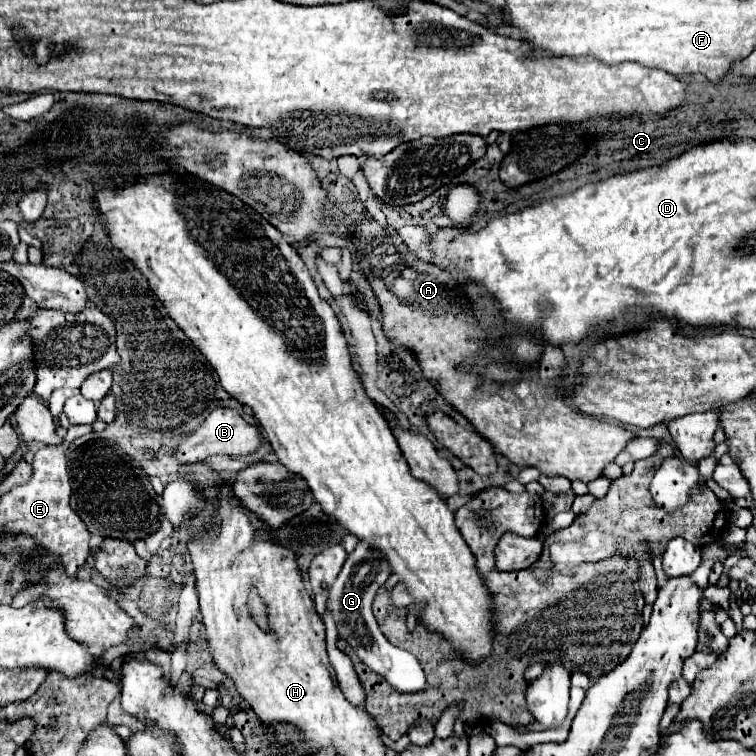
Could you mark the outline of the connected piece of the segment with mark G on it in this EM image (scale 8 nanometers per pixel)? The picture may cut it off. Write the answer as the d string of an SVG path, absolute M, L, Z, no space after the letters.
M360 541L360 545L348 555L336 581L330 585L326 607L336 621L338 637L344 637L350 643L350 647L356 651L356 655L362 659L366 667L378 673L392 689L400 693L418 693L426 687L426 677L418 659L412 653L390 645L390 641L382 635L372 615L372 599L376 591L384 585L388 575L388 563L380 557L380 553L376 555L376 549L370 549Z

